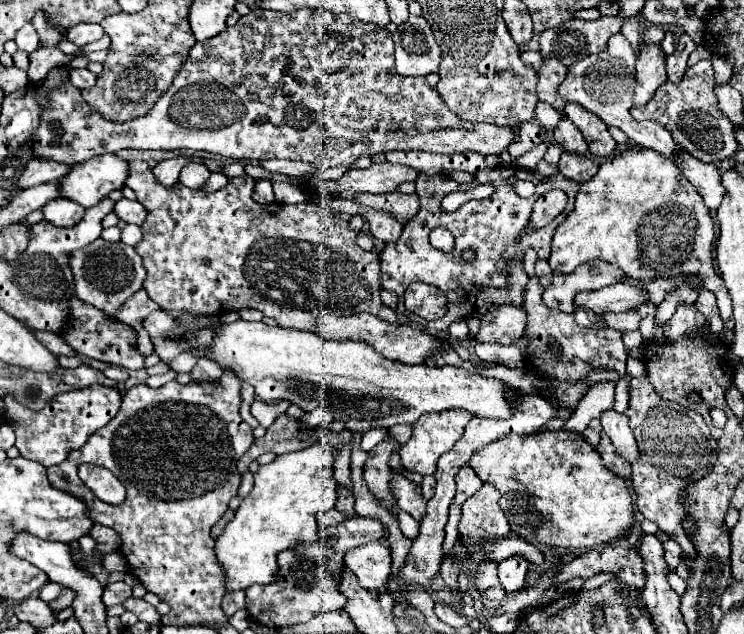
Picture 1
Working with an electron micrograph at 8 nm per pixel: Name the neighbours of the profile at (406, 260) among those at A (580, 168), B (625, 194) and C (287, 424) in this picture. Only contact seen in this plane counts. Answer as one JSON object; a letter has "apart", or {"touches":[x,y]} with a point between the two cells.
{"A":{"touches":[571,178]},"B":{"touches":[562,221]},"C":"apart"}

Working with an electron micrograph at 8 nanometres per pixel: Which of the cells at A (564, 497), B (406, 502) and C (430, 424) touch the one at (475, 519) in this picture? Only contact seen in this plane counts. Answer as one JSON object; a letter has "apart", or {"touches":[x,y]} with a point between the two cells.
{"A":{"touches":[498,503]},"B":"apart","C":"apart"}

